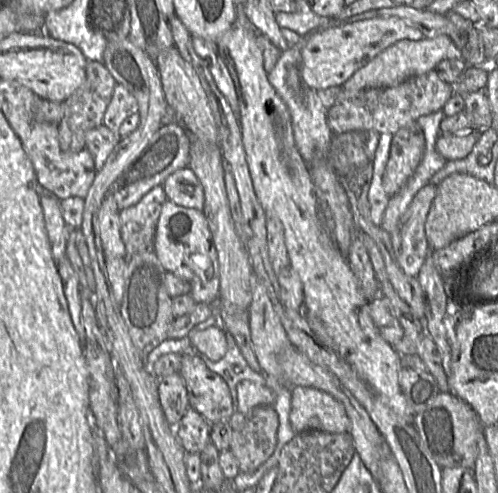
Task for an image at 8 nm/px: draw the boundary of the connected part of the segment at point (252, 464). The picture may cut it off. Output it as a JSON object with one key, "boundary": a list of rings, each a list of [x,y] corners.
{"boundary":[[[258,405],[246,412],[235,411],[229,418],[232,437],[229,449],[238,460],[240,471],[254,472],[273,454],[277,445],[279,417],[273,405]]]}

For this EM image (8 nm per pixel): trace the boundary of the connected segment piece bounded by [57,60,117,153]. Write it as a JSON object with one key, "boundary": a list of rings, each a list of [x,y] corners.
{"boundary":[[[87,61],[84,82],[68,99],[61,102],[64,103],[65,111],[57,126],[58,140],[62,150],[75,153],[85,149],[85,135],[89,130],[102,124],[104,113],[116,84],[101,61]]]}

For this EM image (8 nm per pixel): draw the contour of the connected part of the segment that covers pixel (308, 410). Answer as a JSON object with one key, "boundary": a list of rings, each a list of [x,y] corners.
{"boundary":[[[292,386],[290,392],[289,422],[295,433],[306,430],[349,432],[346,409],[333,395],[312,386]]]}

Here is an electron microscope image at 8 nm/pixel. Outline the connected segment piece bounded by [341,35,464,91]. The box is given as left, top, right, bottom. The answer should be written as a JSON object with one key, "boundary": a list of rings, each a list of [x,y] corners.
{"boundary":[[[447,35],[421,40],[402,39],[391,45],[365,66],[357,70],[341,85],[343,90],[359,91],[364,88],[393,87],[410,76],[420,75],[436,68],[444,59],[464,59],[462,52]]]}

